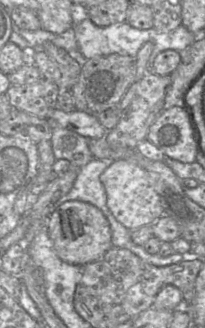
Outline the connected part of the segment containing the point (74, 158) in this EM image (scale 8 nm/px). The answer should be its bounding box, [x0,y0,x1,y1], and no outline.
[52,124,93,168]

